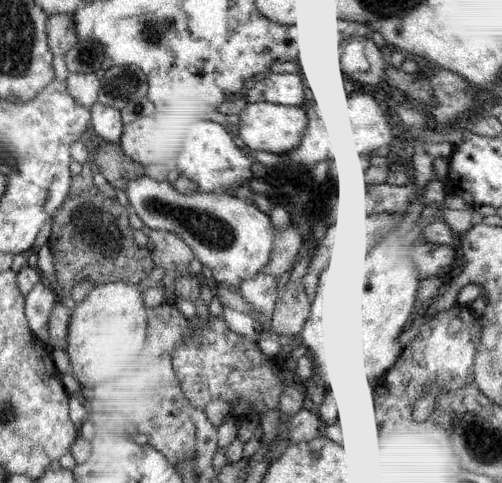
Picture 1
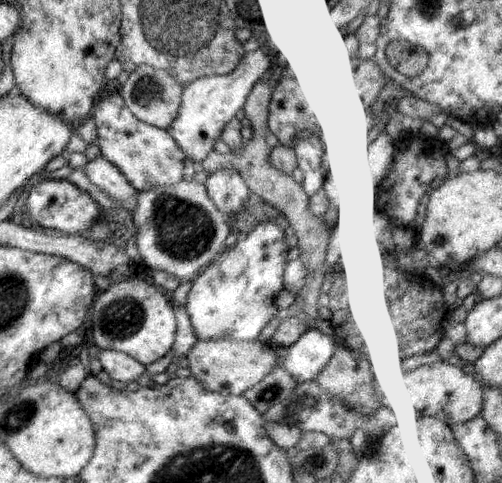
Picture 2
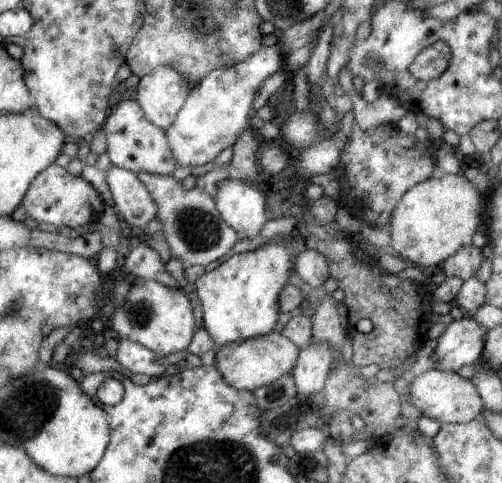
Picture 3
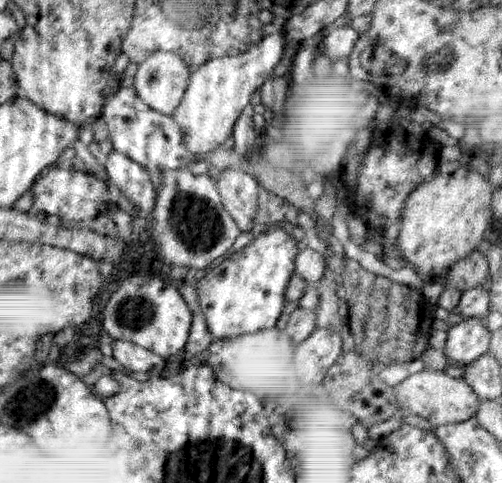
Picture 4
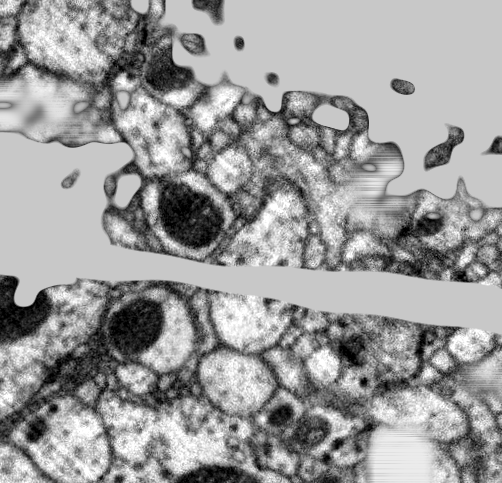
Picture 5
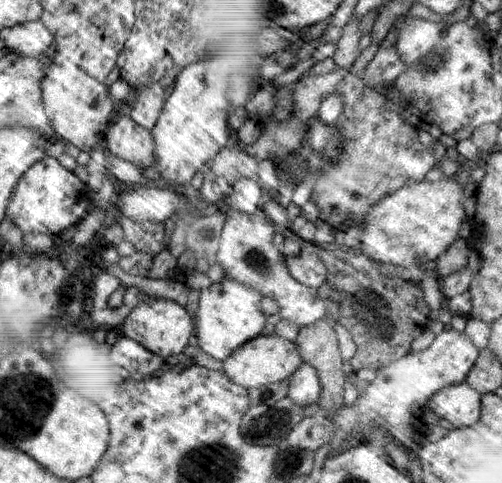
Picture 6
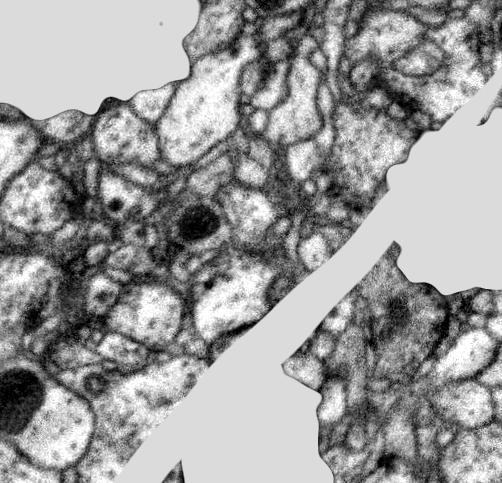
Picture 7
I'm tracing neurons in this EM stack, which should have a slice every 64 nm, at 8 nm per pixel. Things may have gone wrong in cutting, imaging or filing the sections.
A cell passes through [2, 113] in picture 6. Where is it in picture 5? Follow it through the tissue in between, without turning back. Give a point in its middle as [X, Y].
[0, 36]

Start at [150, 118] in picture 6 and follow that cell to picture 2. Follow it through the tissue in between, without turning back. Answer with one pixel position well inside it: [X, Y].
[152, 96]

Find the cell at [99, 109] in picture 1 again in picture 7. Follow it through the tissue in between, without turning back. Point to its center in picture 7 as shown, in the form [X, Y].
[330, 402]

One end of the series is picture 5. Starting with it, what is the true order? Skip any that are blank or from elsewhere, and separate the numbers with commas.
5, 2, 4, 3, 7, 6, 1

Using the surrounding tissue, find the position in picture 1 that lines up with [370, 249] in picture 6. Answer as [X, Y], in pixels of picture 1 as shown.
[123, 298]

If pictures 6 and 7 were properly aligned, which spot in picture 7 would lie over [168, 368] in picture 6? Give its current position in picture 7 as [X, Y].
[155, 357]

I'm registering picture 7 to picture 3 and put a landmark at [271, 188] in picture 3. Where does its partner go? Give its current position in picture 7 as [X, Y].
[271, 182]

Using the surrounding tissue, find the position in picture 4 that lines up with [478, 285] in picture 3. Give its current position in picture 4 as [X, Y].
[478, 292]

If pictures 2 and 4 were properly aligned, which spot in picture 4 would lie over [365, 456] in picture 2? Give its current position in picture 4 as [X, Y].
[368, 457]

